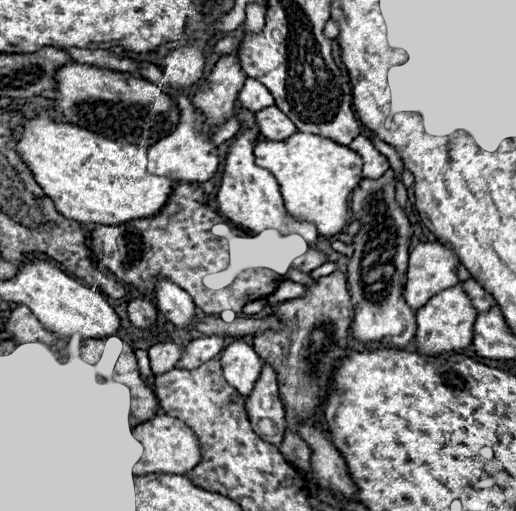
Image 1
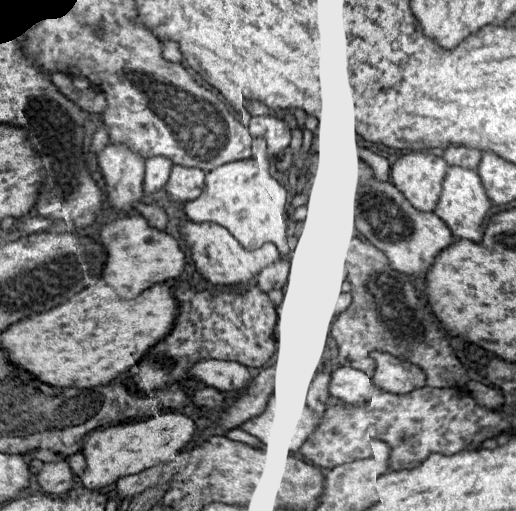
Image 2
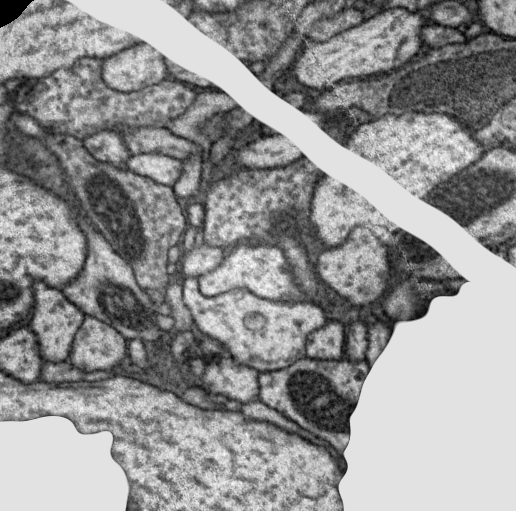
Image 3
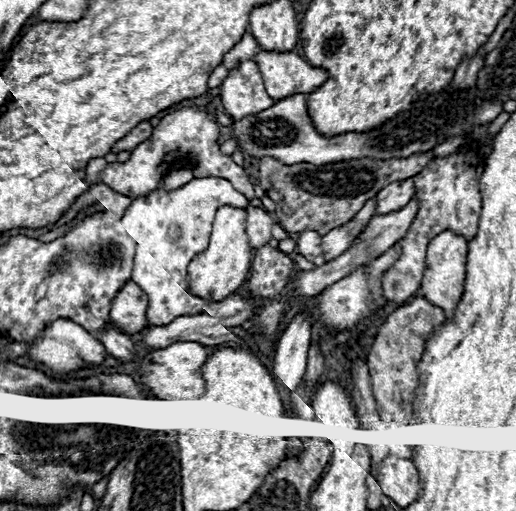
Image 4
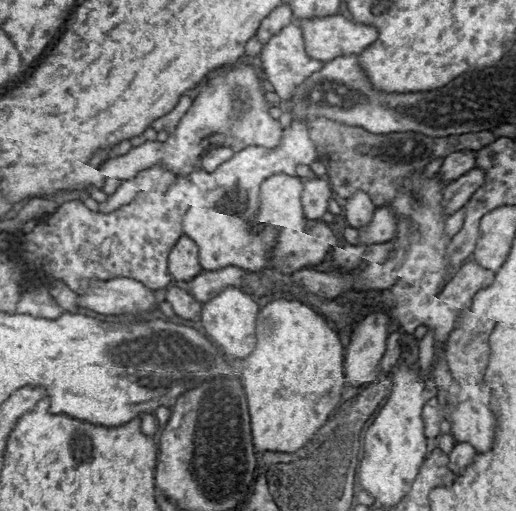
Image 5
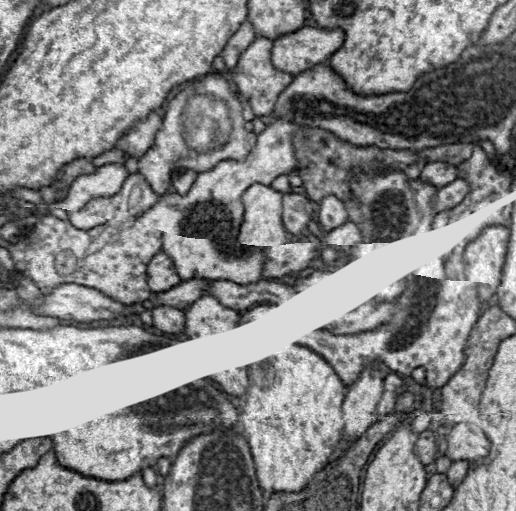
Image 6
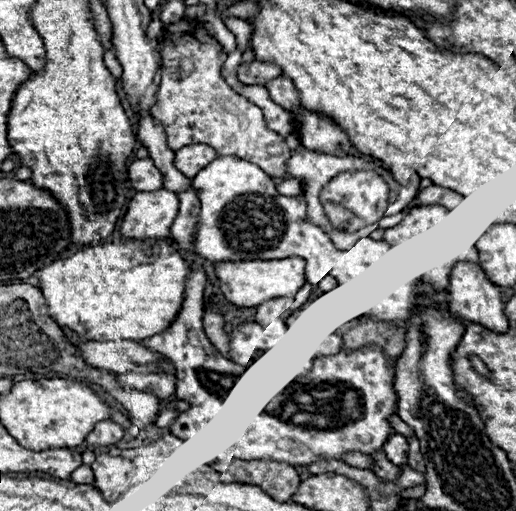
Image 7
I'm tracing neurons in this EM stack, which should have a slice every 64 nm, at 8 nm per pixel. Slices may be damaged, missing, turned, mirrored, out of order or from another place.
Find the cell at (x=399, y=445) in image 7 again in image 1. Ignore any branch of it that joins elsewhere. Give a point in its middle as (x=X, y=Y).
(x=265, y=401)

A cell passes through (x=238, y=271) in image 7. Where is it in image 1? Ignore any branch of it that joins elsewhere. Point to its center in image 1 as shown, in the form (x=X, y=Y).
(x=248, y=198)

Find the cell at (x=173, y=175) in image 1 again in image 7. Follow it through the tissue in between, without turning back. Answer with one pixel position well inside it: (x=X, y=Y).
(x=150, y=214)

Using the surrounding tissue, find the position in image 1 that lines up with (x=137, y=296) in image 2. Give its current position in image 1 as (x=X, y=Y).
(x=158, y=177)

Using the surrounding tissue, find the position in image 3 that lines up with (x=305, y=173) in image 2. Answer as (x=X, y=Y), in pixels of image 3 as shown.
(x=178, y=349)

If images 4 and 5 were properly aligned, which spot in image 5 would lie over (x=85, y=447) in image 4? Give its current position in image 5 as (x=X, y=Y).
(x=146, y=366)

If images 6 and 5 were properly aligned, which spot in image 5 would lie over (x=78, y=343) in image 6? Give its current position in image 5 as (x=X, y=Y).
(x=98, y=334)

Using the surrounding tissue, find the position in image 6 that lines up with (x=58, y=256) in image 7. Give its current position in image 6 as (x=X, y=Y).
(x=251, y=459)

